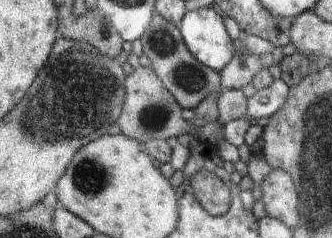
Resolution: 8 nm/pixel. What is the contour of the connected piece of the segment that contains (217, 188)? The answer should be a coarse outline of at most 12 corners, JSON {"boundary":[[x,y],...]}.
{"boundary":[[197,171],[190,187],[211,216],[229,211],[227,185],[209,171]]}

